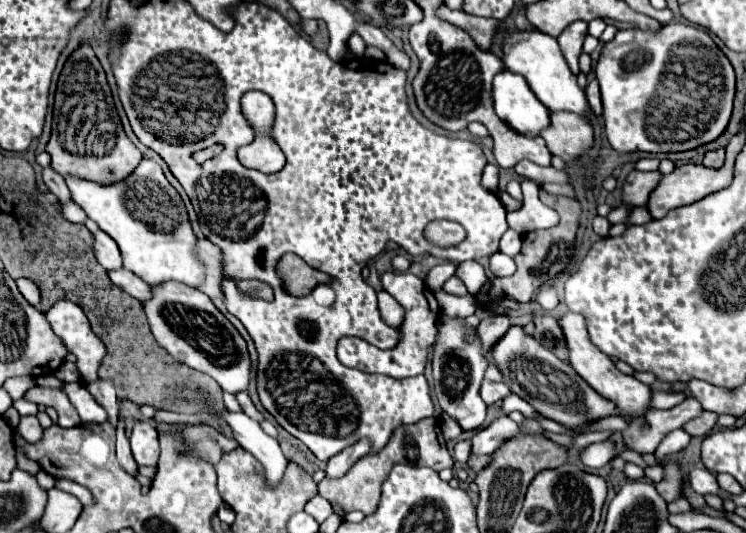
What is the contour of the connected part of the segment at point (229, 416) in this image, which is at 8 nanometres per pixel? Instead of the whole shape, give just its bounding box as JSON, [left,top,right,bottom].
[216,412,286,484]

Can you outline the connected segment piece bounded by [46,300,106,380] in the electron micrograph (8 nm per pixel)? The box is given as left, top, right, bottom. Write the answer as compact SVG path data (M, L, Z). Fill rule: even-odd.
M62 300L46 312L46 320L54 328L54 334L60 336L68 350L78 358L76 366L82 374L82 380L96 380L98 366L102 364L106 348L102 340L98 340L98 336L90 332L86 314L76 304Z

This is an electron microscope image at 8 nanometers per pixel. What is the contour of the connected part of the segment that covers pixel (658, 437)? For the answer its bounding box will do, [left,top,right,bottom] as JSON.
[622,398,702,454]

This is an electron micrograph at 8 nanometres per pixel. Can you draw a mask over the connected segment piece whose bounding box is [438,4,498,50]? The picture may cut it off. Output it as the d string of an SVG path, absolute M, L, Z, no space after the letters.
M440 4L438 6L438 16L458 28L462 28L464 32L470 34L470 38L476 42L476 46L480 50L488 50L490 44L492 44L492 36L494 36L494 30L498 26L496 20L490 20L490 18L474 18L470 14L464 14L460 10L450 10L446 4Z

